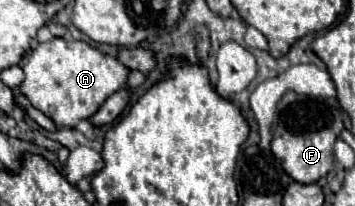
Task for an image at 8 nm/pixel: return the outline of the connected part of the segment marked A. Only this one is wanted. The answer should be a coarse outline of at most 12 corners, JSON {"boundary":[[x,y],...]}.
{"boundary":[[86,42],[38,44],[20,92],[74,128],[130,70]]}

